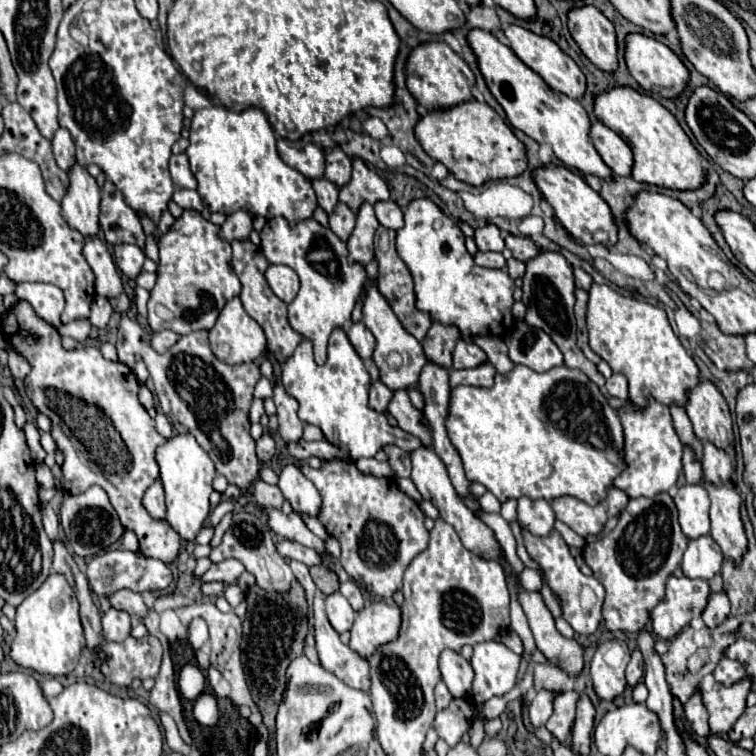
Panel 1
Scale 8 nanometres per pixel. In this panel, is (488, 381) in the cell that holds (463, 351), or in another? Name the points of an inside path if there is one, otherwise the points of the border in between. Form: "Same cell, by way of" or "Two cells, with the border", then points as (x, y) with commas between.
Two cells, with the border (453, 370), (471, 369), (474, 367), (482, 366), (482, 363), (487, 362)

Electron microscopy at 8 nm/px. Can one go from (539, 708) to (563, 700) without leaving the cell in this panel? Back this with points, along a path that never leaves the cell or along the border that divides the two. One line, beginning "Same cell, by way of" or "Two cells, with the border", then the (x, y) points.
Two cells, with the border (545, 726), (545, 724), (548, 722), (548, 719), (550, 719), (553, 713), (553, 700), (555, 692)

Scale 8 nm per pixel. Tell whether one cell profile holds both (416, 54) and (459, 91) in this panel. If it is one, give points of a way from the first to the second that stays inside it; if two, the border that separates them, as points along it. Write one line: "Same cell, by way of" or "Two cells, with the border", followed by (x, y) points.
Same cell, by way of (447, 87)

